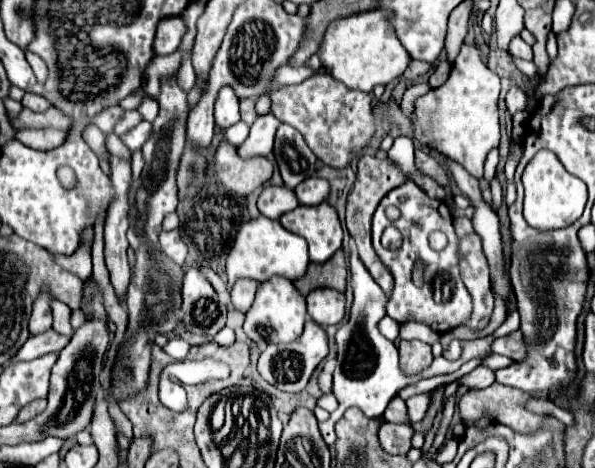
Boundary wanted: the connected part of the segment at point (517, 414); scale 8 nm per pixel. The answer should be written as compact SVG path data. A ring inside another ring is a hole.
M491 384L485 390L469 390L467 394L463 394L459 398L459 416L461 416L463 422L477 422L483 416L489 416L495 422L501 422L501 424L505 424L505 426L521 432L521 434L529 434L529 432L537 430L541 426L541 422L543 422L543 416L525 410L525 402L531 400L531 398L547 398L547 396L545 394L531 396L531 394L527 394L523 390L517 390L517 388L511 388L511 386Z

